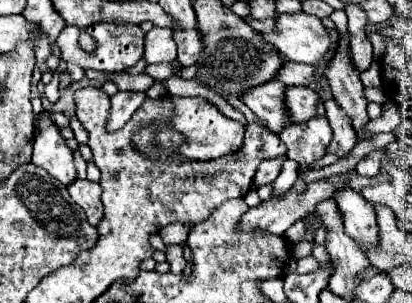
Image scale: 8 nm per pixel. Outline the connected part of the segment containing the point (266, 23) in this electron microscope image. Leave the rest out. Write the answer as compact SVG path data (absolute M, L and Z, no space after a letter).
M244 16L242 20L244 20L246 24L250 24L256 32L272 32L272 30L274 30L274 18L268 18L268 20L256 20L256 18Z

